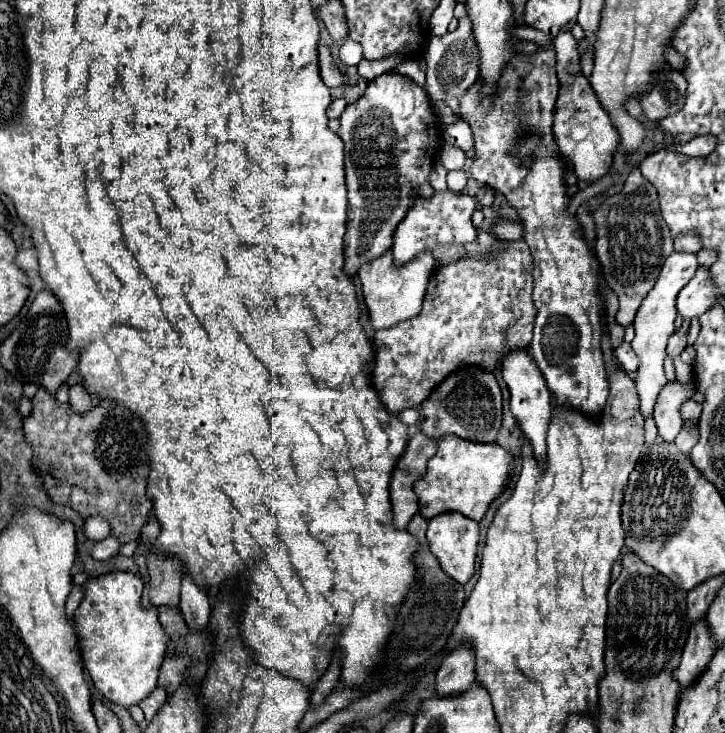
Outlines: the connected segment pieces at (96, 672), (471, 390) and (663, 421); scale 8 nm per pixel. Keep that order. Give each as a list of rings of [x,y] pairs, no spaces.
[[[109,572],[83,584],[83,600],[73,614],[83,666],[95,688],[111,702],[129,708],[155,686],[167,648],[167,634],[157,620],[157,608],[141,608],[143,582],[133,572]]]
[[[463,368],[451,374],[439,388],[435,388],[435,394],[431,394],[427,402],[421,404],[419,412],[419,428],[429,438],[439,440],[451,434],[471,442],[495,442],[503,418],[501,390],[493,374],[487,374],[481,368]]]
[[[675,380],[675,382],[669,382],[663,386],[663,390],[657,396],[655,412],[653,412],[653,418],[657,422],[657,428],[659,428],[659,434],[663,440],[667,440],[667,442],[675,440],[675,436],[679,434],[679,430],[683,426],[683,418],[679,414],[679,408],[695,392],[697,392],[695,382],[679,384]]]

